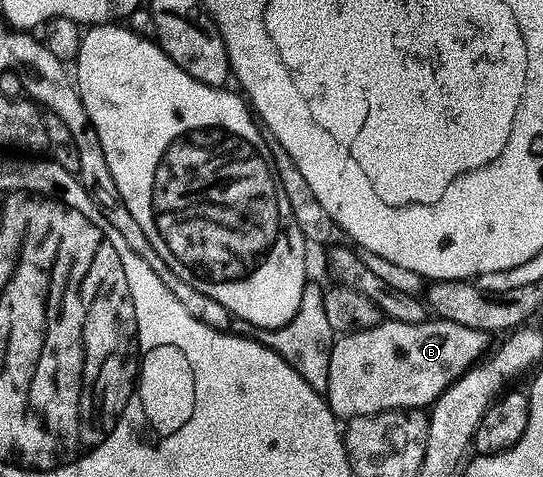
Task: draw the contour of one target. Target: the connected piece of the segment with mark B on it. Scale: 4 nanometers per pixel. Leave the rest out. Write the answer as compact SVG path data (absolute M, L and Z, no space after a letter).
M438 317L421 325L405 325L394 321L378 323L373 329L336 338L333 357L329 361L329 389L325 398L331 405L331 412L340 421L364 419L386 411L430 409L466 371L488 354L489 337L477 329L465 329L453 321Z

